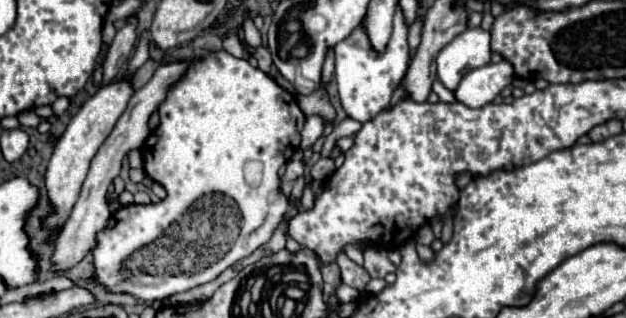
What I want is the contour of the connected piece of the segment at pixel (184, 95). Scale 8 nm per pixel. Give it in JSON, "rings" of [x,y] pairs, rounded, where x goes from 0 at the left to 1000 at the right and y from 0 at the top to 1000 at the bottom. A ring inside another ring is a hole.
{"rings":[[[358,154],[313,186],[268,280],[265,311],[256,324],[256,393],[224,462],[236,557],[259,575],[268,619],[240,645],[211,638],[176,682],[169,720],[157,733],[157,764],[147,789],[157,884],[176,915],[208,921],[230,947],[265,940],[345,877],[377,821],[428,764],[460,664],[460,619],[447,594],[444,531],[479,462],[482,381],[486,355],[479,349],[473,305],[396,192],[377,186]],[[403,506],[409,525],[406,557],[396,550],[396,519]],[[329,607],[371,619],[387,676],[383,733],[361,808],[342,827],[329,821],[323,846],[288,865],[214,858],[201,840],[201,821],[214,789],[249,758],[262,720],[268,720],[316,619]]]}

